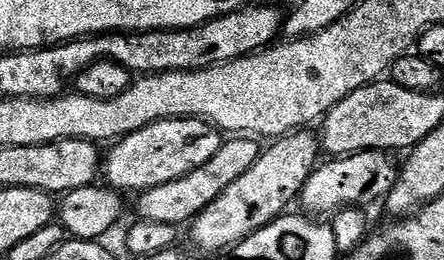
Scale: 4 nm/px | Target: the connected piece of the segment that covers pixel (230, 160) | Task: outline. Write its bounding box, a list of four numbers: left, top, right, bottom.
[136,136,259,228]

